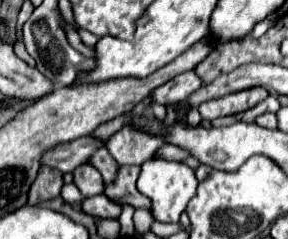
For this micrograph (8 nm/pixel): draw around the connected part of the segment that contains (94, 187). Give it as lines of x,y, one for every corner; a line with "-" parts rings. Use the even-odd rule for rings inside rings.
85,163
79,169
75,169
73,175
75,175
73,183
79,187
79,191
85,197
93,197
93,195
99,195
99,193
105,191
103,177
101,177
101,173
91,163

